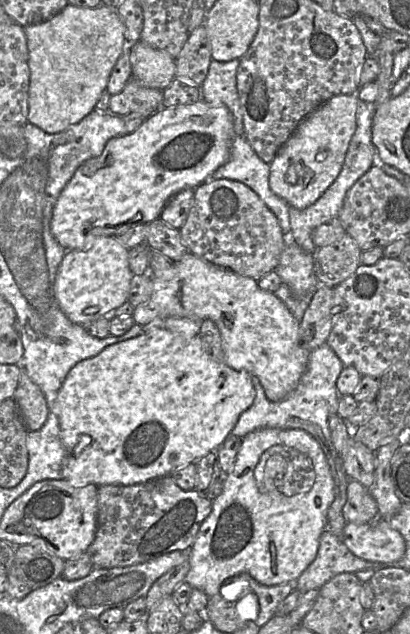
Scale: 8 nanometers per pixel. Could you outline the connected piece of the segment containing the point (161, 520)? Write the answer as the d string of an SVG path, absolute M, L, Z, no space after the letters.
M171 476L128 486L98 486L97 531L87 553L94 568L114 568L144 563L175 550L190 550L201 523L211 509L212 501L204 493L196 489L182 490Z

